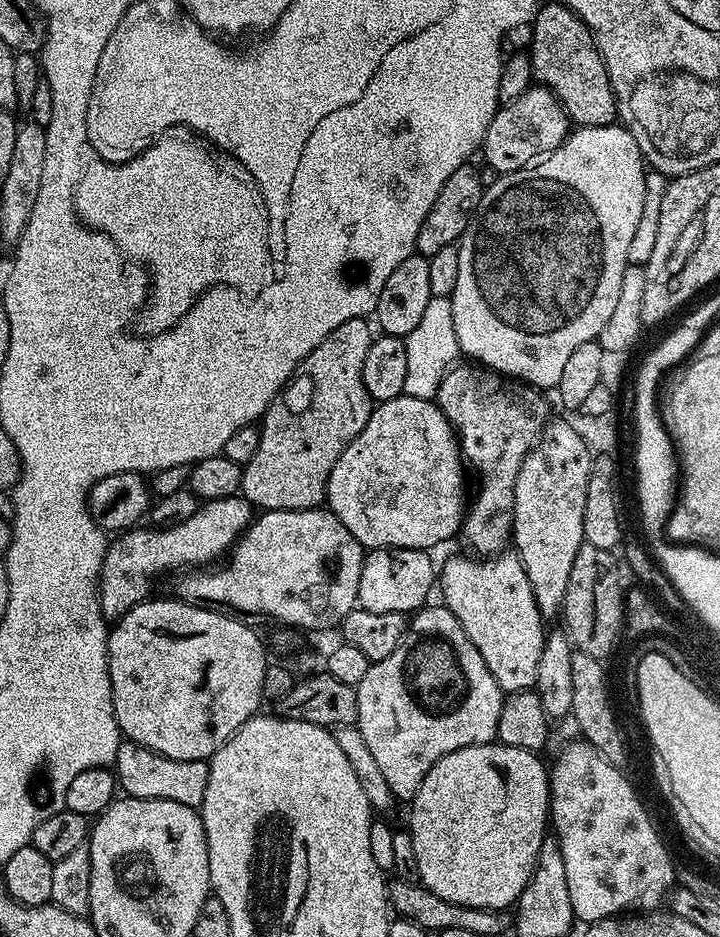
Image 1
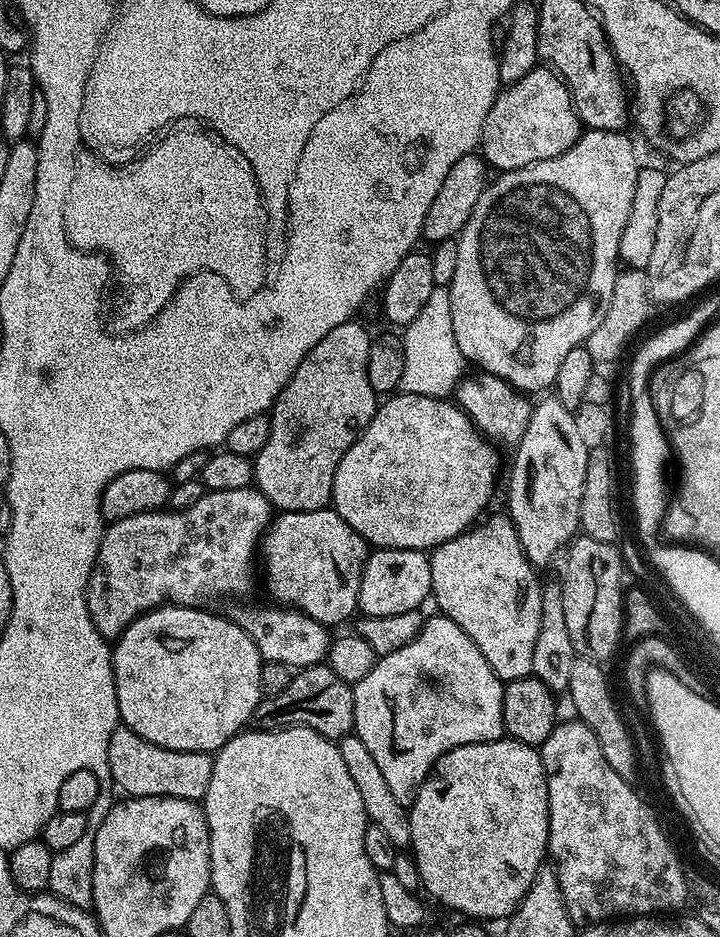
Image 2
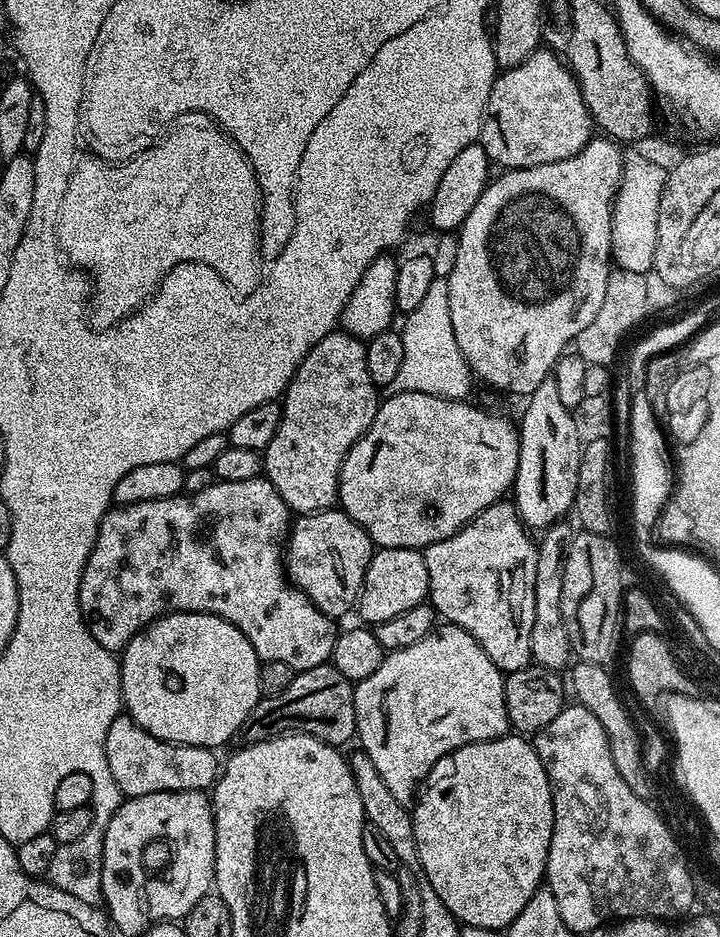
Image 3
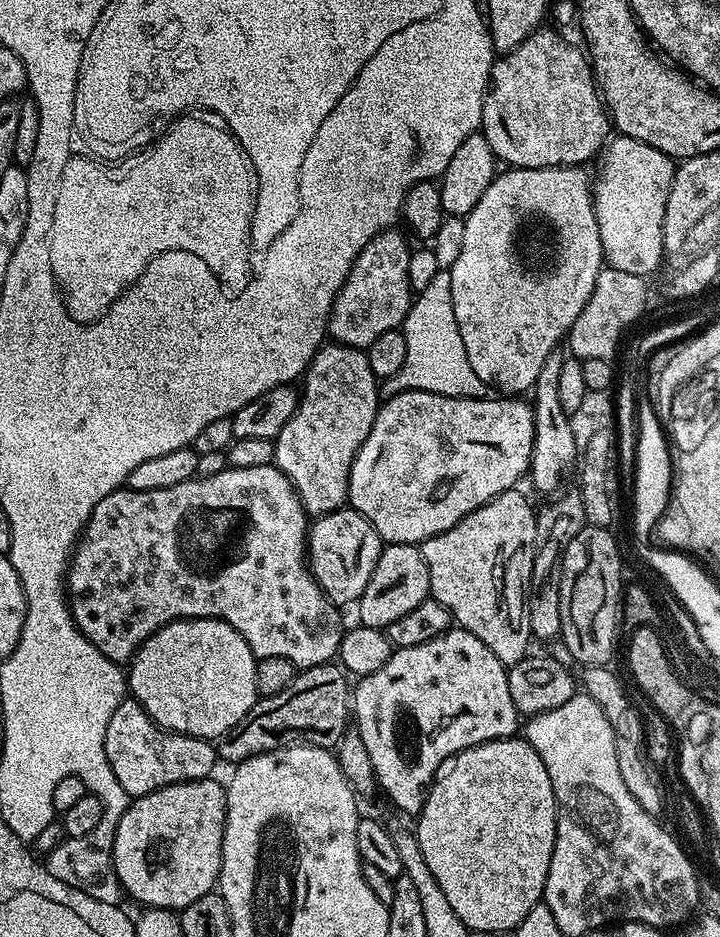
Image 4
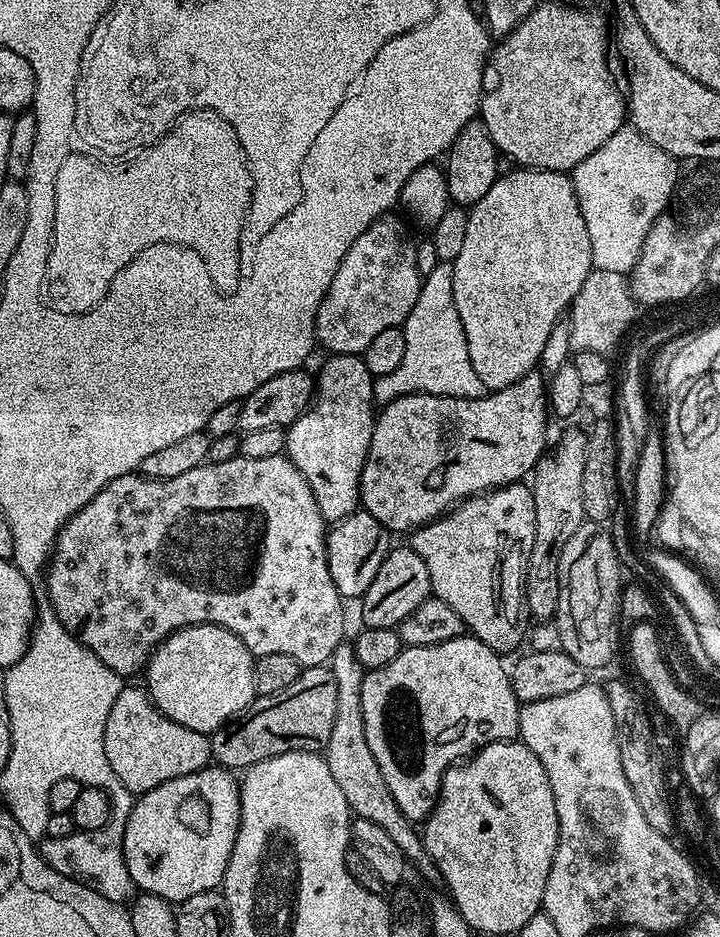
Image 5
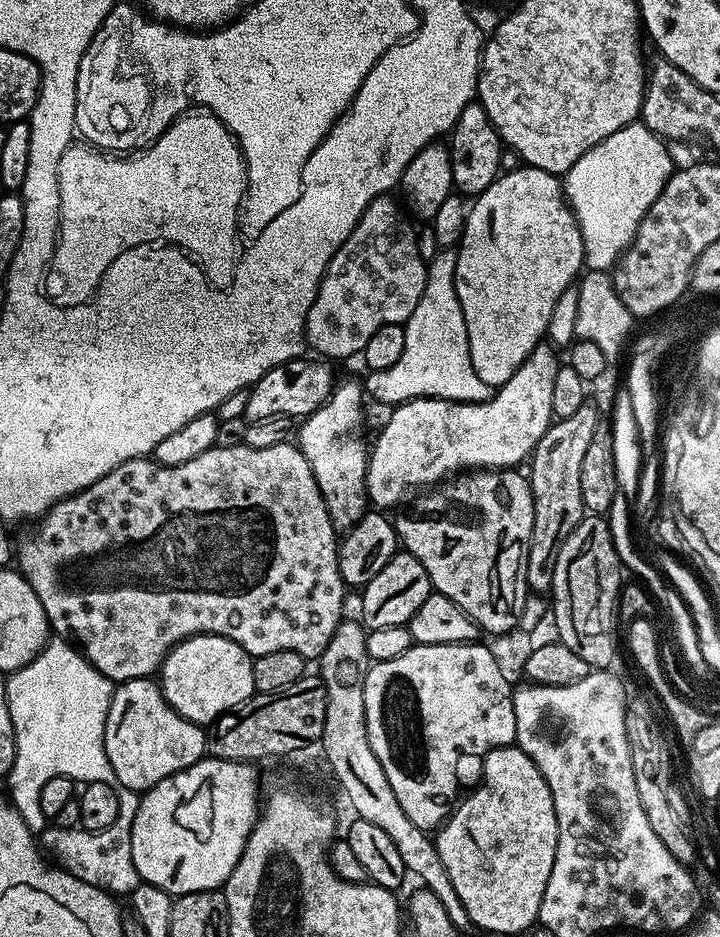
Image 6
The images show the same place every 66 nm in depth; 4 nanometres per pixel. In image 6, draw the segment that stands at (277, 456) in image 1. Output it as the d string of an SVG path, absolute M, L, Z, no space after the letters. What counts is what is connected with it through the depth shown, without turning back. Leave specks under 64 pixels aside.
M341 379L328 401L309 416L303 417L301 423L304 425L300 428L299 450L306 462L310 462L310 470L314 470L330 522L337 530L352 528L370 508L366 486L370 448L360 436L360 427L364 424L364 402L366 395L360 380Z

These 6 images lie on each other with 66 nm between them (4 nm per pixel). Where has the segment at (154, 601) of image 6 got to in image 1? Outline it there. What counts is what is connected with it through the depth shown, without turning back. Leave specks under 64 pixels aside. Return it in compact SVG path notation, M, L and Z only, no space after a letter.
M237 494L201 503L186 522L169 528L137 526L127 529L108 545L100 571L100 609L105 620L115 622L153 595L152 583L163 572L176 574L189 566L208 566L219 561L254 519L253 505Z

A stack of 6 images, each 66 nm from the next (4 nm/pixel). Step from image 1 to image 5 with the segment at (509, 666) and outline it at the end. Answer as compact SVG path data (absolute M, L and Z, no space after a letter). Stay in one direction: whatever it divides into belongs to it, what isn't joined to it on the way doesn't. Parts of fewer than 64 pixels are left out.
M524 482L493 488L487 494L461 500L455 508L411 533L410 546L418 558L426 562L426 570L430 574L431 595L446 602L446 606L462 618L465 629L497 654L514 651L523 642L524 631L530 625L528 607L524 601L524 583L535 533L534 498L531 487Z

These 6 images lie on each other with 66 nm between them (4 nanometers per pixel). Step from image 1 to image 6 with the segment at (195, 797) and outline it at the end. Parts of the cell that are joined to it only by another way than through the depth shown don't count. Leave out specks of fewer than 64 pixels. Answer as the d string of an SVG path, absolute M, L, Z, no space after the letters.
M155 679L125 680L115 685L110 710L106 714L106 734L104 735L104 749L110 767L114 769L116 784L122 788L129 788L131 792L143 794L162 778L170 778L175 772L186 770L194 766L206 756L206 732L203 727L178 714L166 702L159 683Z

